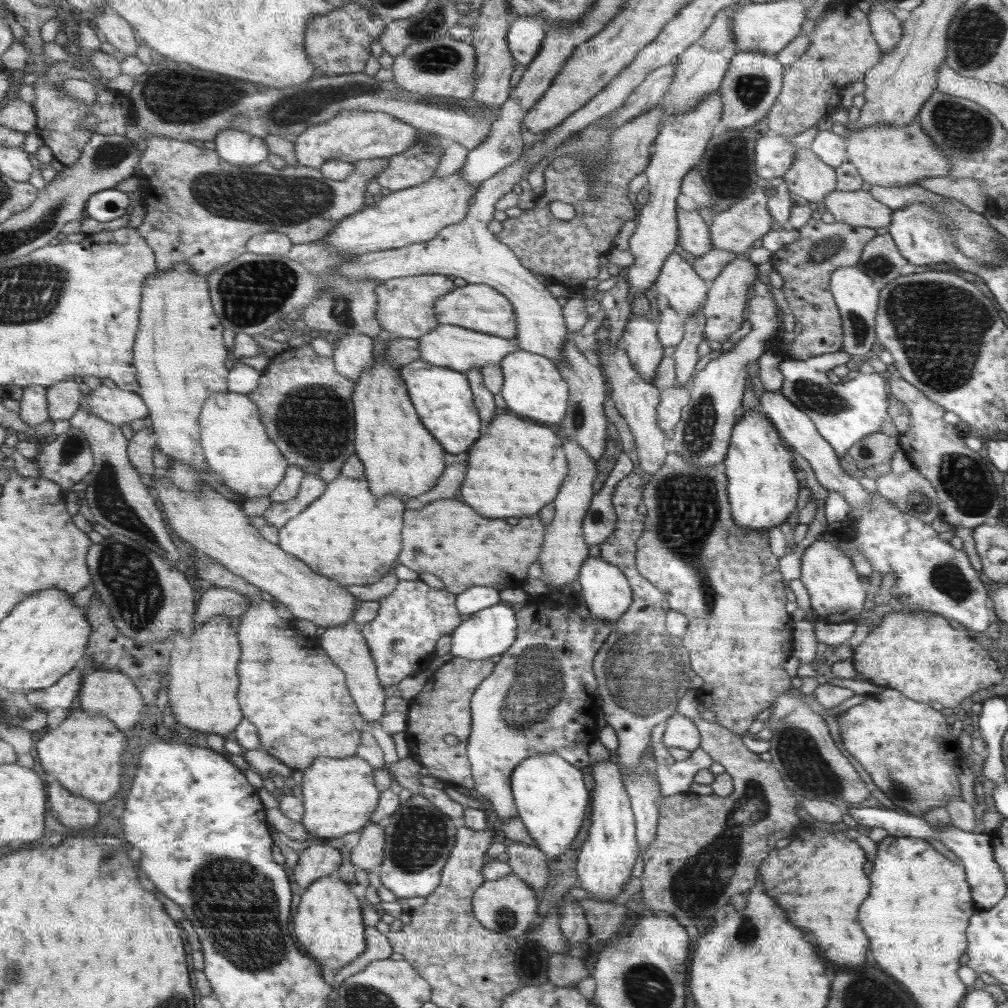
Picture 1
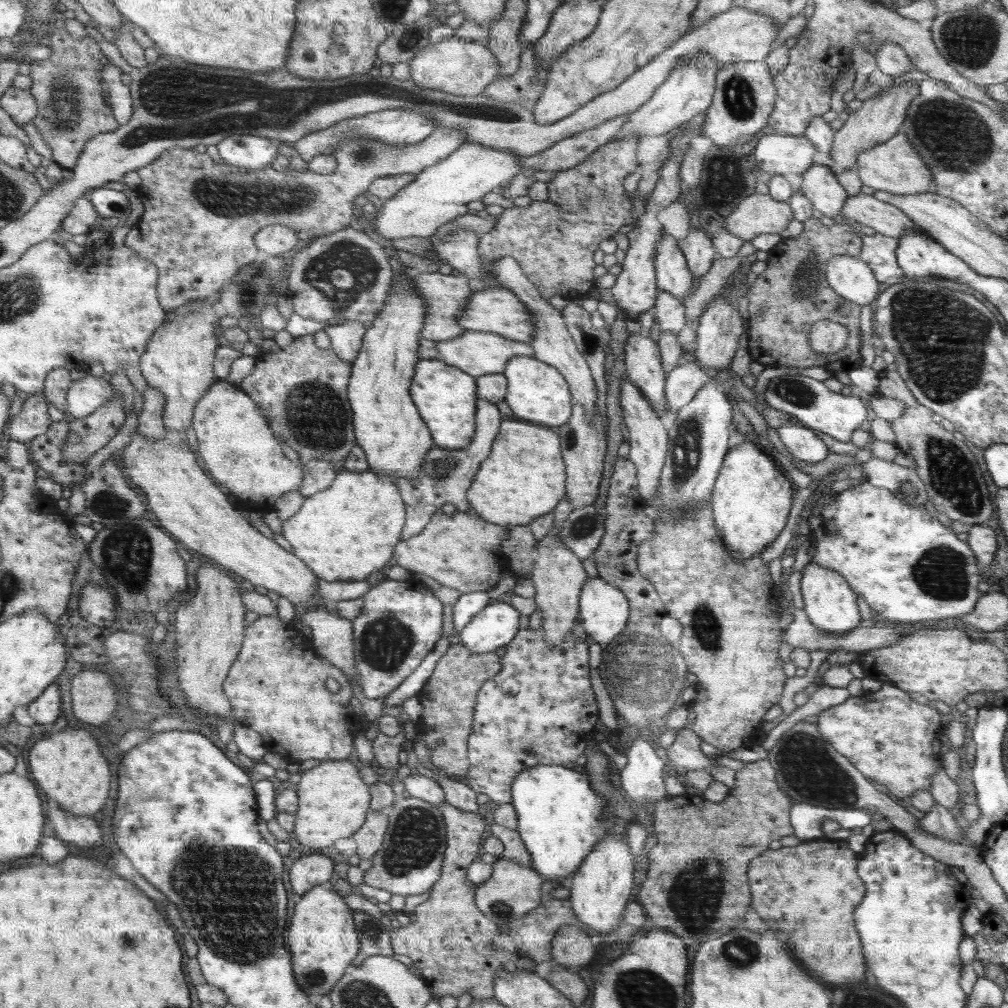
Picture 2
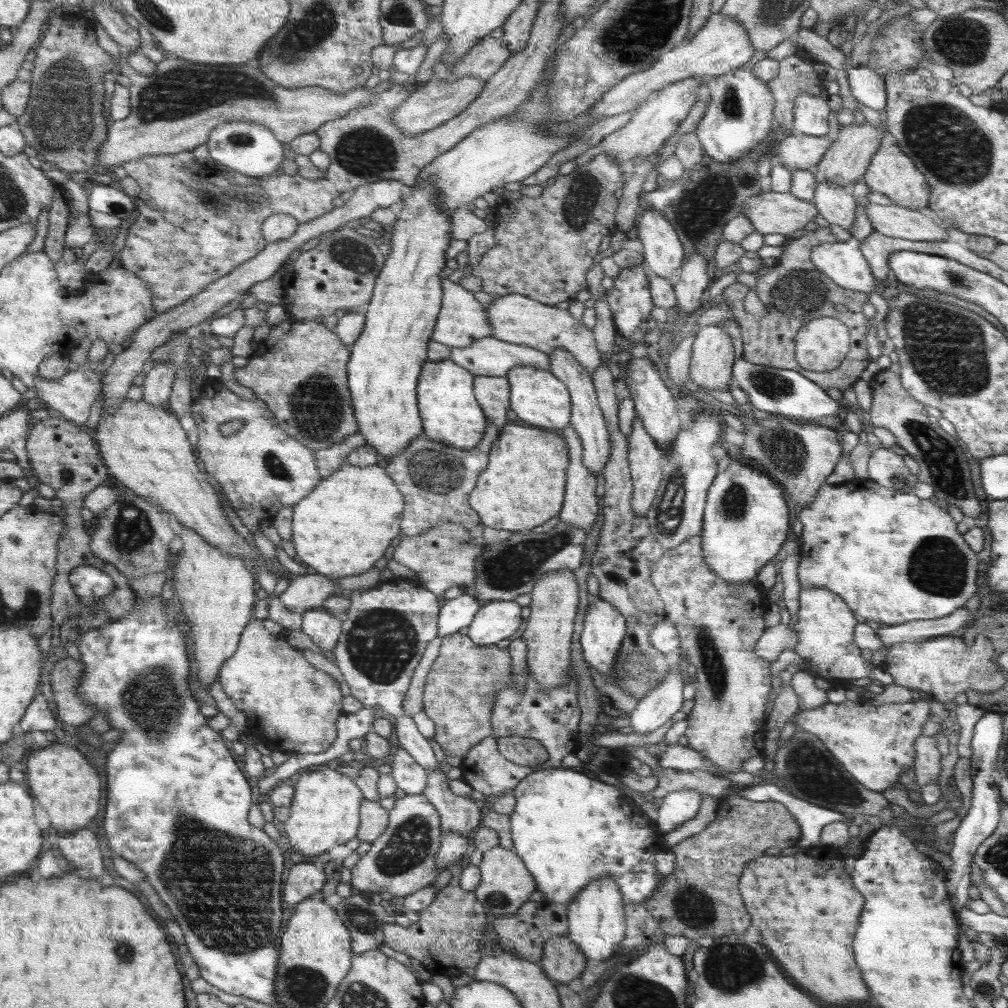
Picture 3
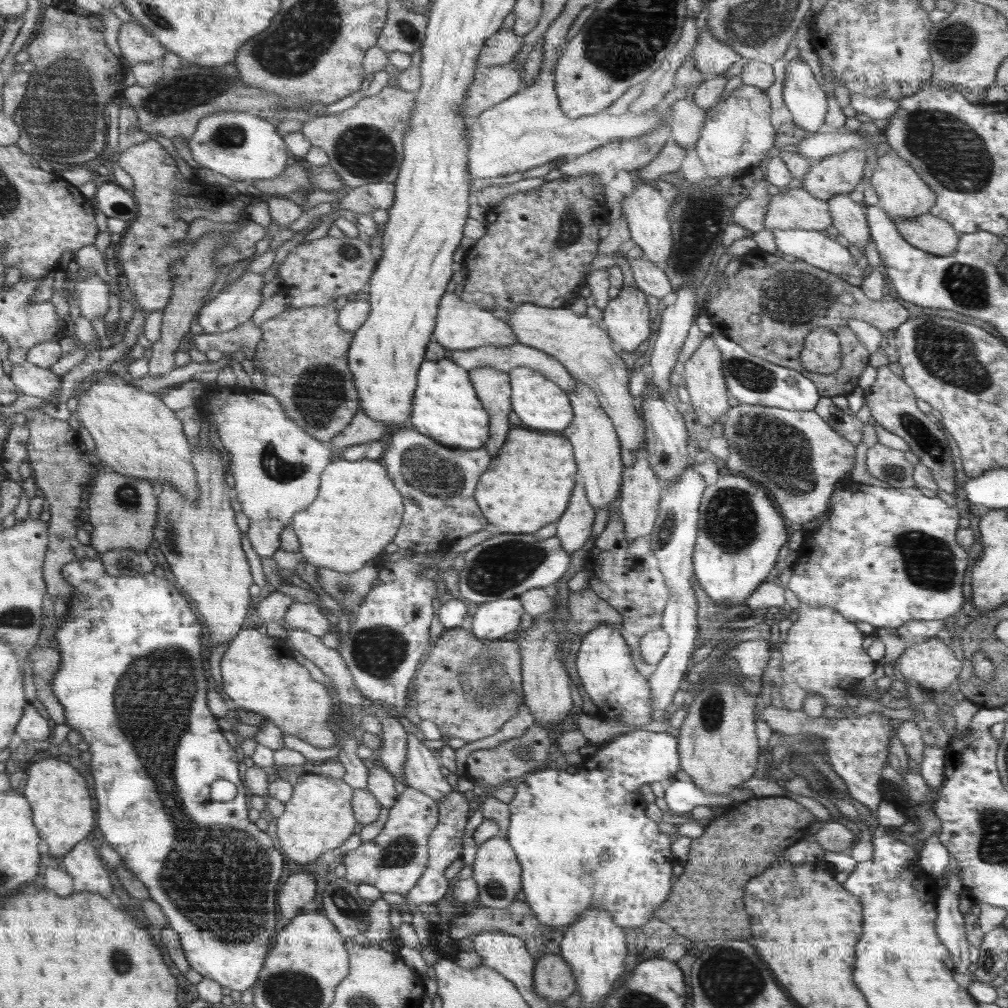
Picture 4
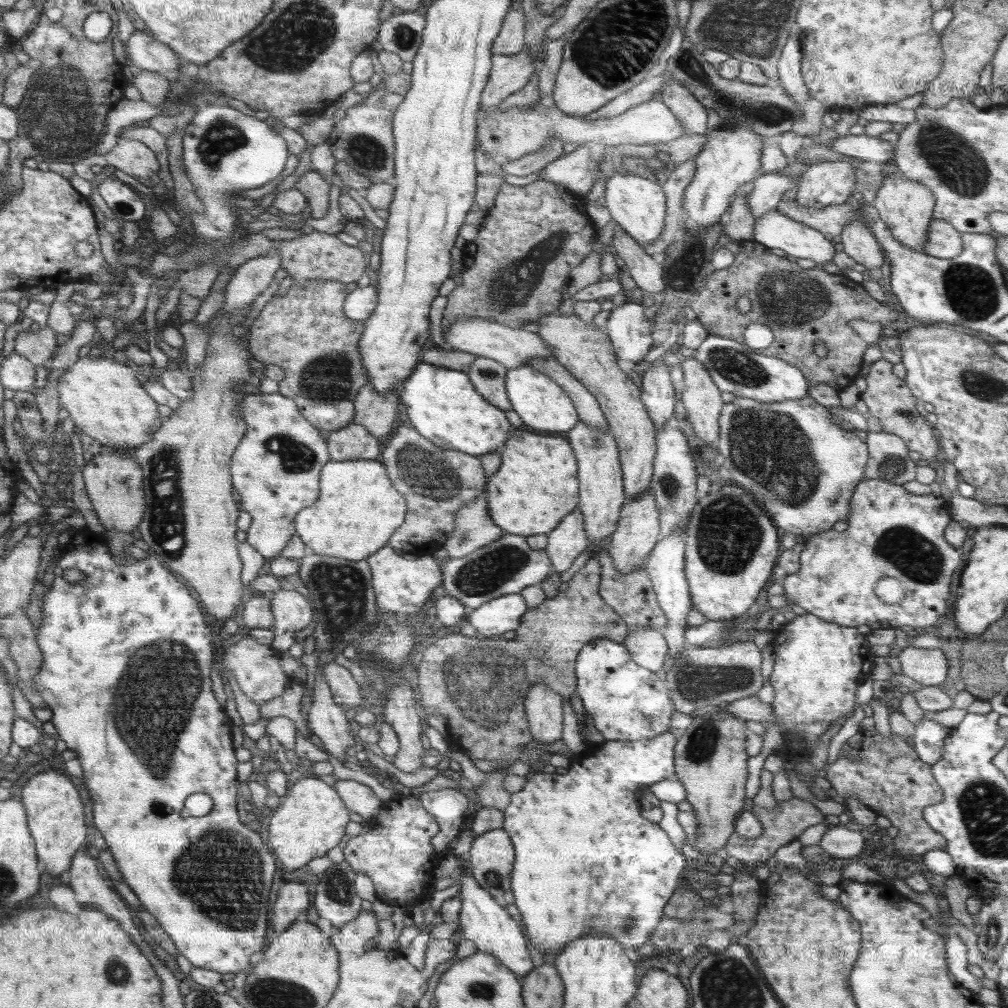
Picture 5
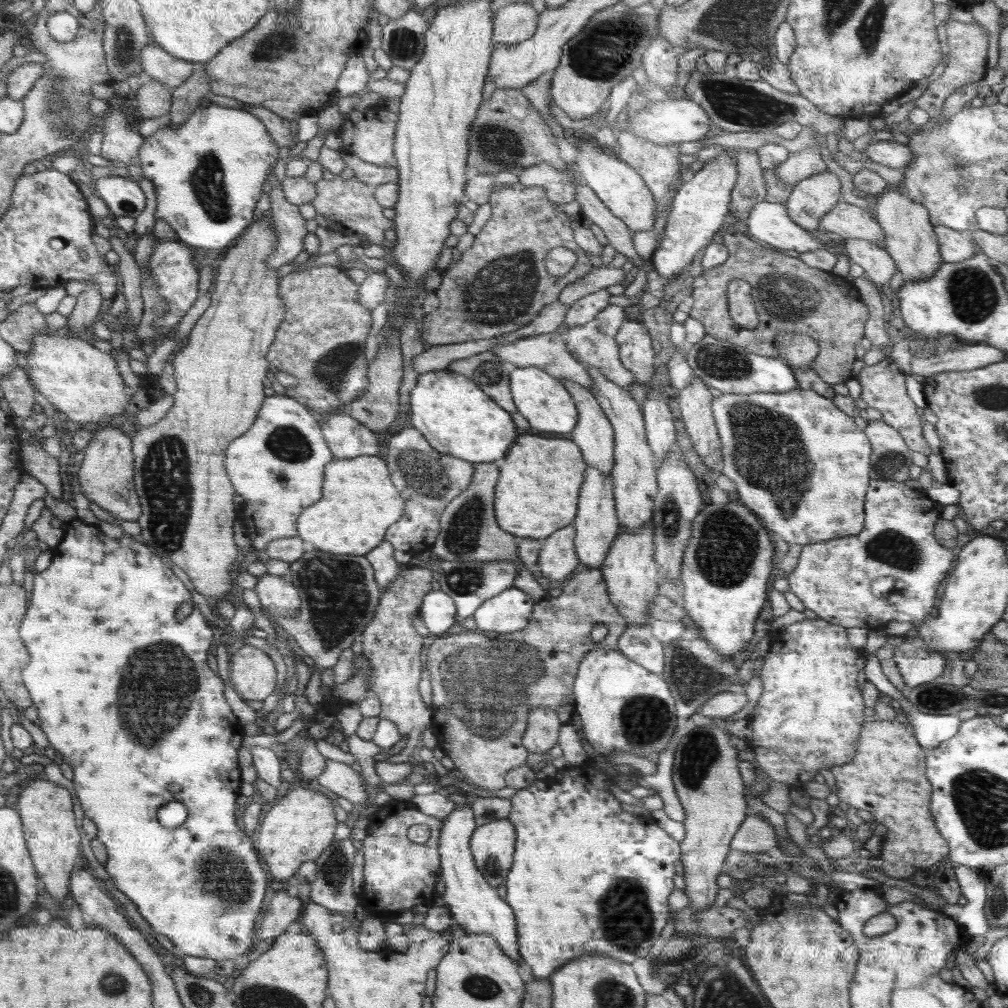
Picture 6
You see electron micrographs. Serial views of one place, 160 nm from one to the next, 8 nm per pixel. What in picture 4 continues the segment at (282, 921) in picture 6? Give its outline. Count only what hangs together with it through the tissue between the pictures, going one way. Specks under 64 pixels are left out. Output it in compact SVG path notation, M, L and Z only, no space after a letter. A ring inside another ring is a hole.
M298 872L290 876L278 896L280 914L286 918L294 918L296 914L302 912L304 904L313 900L317 890L316 879L312 873Z

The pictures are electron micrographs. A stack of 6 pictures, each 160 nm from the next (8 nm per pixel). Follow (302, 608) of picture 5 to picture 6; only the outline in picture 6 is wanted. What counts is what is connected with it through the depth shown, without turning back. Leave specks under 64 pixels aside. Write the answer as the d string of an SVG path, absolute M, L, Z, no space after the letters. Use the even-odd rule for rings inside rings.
M272 574L257 576L258 582L252 588L258 594L261 606L277 615L297 614L301 609L300 592L293 584L286 583L283 577Z

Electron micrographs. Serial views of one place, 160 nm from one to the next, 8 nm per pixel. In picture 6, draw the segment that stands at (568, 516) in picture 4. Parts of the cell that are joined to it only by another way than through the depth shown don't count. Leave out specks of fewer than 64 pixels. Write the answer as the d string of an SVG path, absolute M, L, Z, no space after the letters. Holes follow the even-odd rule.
M565 526L566 530L558 529L556 533L544 539L536 567L550 581L562 580L578 566L576 549L576 526Z

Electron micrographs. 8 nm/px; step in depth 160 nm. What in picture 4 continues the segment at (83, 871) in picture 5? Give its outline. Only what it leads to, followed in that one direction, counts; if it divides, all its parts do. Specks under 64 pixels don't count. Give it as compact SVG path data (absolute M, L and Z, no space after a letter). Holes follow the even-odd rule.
M88 840L74 845L70 854L66 853L62 858L62 864L74 878L76 892L98 892L104 898L110 898L112 882L108 877L108 866Z

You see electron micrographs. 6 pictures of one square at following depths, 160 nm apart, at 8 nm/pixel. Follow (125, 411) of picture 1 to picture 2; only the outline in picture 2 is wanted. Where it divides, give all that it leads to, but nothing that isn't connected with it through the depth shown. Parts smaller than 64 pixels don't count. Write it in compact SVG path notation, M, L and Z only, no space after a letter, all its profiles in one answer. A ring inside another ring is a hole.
M87 374L73 381L66 395L67 411L77 420L88 417L105 405L113 396L113 388L102 377Z

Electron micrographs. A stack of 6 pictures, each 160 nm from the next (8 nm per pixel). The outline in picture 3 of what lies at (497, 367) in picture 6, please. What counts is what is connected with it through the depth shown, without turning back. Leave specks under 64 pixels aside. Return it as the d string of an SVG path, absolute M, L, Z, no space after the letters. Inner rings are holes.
M478 376L473 385L477 401L480 403L485 417L496 424L500 430L509 422L506 417L506 412L511 409L512 384L510 384L509 378Z

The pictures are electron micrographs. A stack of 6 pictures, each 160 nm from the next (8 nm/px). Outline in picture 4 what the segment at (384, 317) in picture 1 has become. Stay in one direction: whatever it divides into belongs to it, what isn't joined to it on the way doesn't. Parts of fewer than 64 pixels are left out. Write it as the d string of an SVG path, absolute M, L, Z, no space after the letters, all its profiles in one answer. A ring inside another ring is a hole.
M454 292L442 298L434 340L449 352L478 349L480 346L508 348L508 346L514 346L514 343L519 343L509 323L494 317L488 308L483 309L462 300L461 296Z

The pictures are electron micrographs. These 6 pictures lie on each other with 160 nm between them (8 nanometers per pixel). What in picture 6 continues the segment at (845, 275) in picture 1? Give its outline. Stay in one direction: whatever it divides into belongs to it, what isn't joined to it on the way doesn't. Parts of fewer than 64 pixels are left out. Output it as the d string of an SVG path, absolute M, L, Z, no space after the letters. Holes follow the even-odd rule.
M766 200L755 204L746 219L749 236L776 250L794 250L800 254L822 248L814 234L794 224L782 203Z

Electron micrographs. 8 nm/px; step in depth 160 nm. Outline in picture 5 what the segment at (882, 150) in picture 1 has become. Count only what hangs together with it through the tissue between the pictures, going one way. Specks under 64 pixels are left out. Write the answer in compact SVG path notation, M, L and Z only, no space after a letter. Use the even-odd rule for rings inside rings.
M887 168L884 180L870 204L878 212L878 218L888 226L888 230L896 242L900 242L914 252L926 254L924 246L926 246L930 222L933 220L936 200L937 198L926 185L911 181L896 170Z

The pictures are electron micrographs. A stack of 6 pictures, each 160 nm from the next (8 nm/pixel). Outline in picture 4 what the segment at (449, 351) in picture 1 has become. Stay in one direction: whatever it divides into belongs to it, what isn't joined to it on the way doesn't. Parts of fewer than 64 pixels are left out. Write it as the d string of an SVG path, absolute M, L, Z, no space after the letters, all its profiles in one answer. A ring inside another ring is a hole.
M514 343L514 346L508 346L508 348L480 346L478 349L452 351L448 353L448 356L452 362L457 364L457 366L464 367L469 371L482 367L496 367L498 370L507 373L518 367L530 367L532 370L541 372L546 378L553 379L553 381L557 383L558 386L561 386L561 389L565 390L568 394L575 389L575 379L573 378L573 375L569 373L569 370L566 370L564 364L558 362L552 355L545 354L542 350L537 350L520 343Z

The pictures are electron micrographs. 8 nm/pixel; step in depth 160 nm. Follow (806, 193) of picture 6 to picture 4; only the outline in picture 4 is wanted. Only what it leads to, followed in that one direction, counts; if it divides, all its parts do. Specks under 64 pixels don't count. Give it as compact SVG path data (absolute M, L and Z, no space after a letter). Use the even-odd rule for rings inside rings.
M848 149L823 158L813 163L800 187L825 201L839 194L850 194L860 187L868 155L862 149Z

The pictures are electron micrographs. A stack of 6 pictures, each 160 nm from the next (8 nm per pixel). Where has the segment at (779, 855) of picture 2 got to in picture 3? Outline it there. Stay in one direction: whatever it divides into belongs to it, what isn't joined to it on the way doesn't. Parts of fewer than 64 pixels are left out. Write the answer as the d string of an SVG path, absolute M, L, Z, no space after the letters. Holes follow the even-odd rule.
M822 844L806 848L790 856L762 855L751 860L745 866L739 880L739 889L744 906L751 916L751 924L760 928L760 932L762 932L762 936L764 936L764 946L768 946L768 950L772 952L772 956L780 962L780 966L784 966L786 974L790 974L798 986L802 986L802 988L808 990L810 994L818 996L820 1000L828 1002L830 1006L844 1006L844 1004L850 1004L850 1002L864 1002L864 1000L870 996L870 994L868 994L868 988L866 988L864 982L862 982L862 976L860 976L860 970L858 970L858 966L856 966L856 962L854 962L854 952L852 952L854 932L856 932L856 928L858 928L858 916L860 916L860 912L862 912L864 898L862 898L863 894L860 894L860 892L856 890L851 875L846 873L844 867L845 860L842 860L842 858L843 856L839 853L839 848Z

